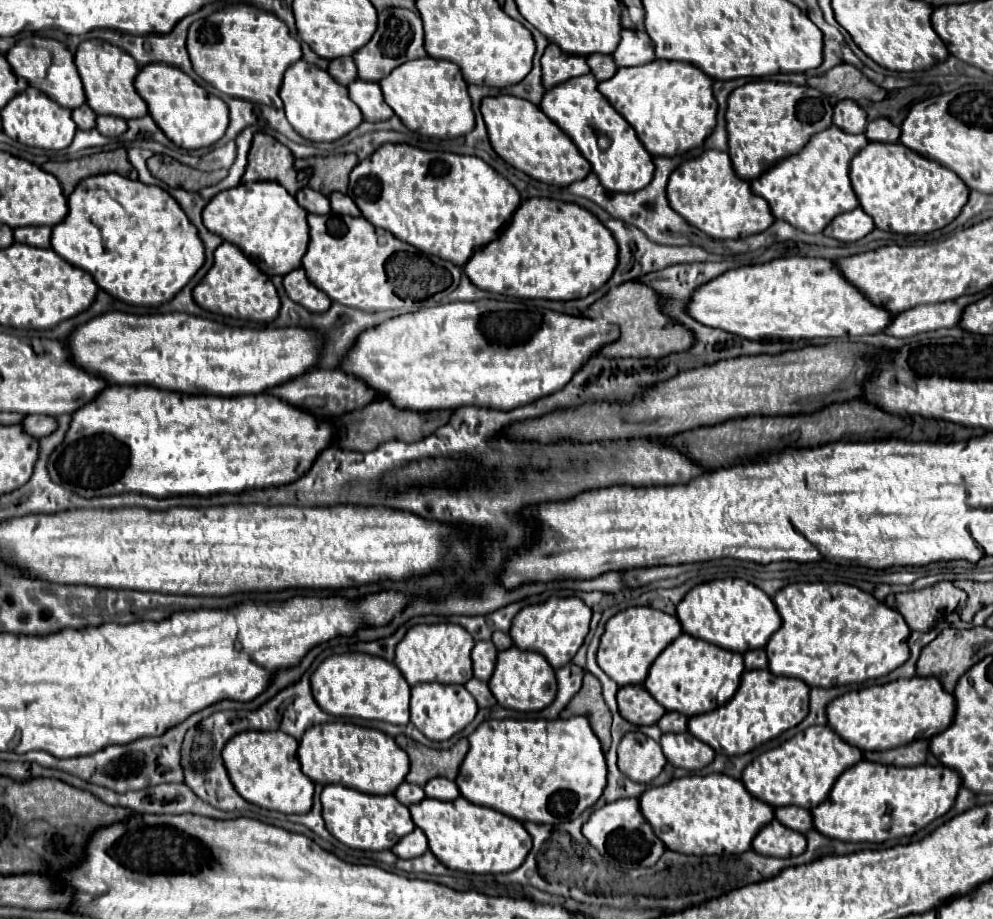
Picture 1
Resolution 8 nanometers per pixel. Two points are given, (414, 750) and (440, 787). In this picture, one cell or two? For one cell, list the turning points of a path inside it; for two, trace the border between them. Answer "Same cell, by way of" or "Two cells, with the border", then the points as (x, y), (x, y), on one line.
Two cells, with the border (423, 788), (431, 779), (434, 779), (435, 777), (445, 777), (445, 779), (450, 779), (451, 781), (454, 781)

